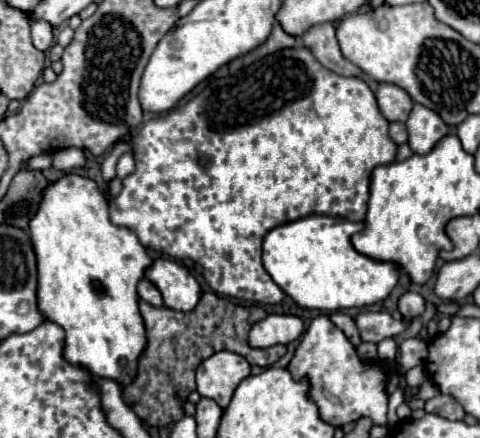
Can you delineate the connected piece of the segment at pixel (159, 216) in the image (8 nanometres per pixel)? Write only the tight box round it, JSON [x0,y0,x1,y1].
[109,46,397,304]

